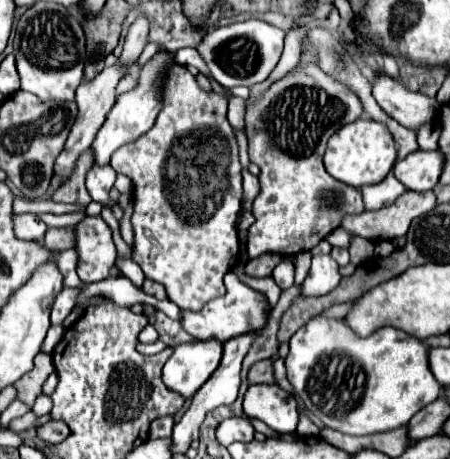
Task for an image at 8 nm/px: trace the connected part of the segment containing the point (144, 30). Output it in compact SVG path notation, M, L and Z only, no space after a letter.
M140 17L132 27L130 27L130 33L126 37L126 43L124 43L124 51L122 51L122 57L120 61L126 61L126 63L132 63L140 57L142 49L146 47L148 39L148 19L146 17Z

